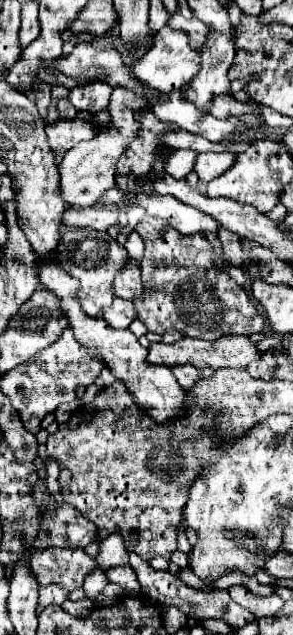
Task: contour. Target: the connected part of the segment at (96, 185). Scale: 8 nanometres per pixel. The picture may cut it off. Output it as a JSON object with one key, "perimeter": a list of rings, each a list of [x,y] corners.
{"perimeter":[[[121,87],[113,89],[109,111],[111,111],[111,123],[107,133],[99,133],[87,143],[79,143],[79,147],[65,153],[63,161],[59,163],[59,191],[65,203],[69,205],[81,205],[91,207],[107,189],[115,187],[115,163],[123,155],[129,141],[137,135],[139,123],[135,119],[135,113],[147,111],[149,105],[131,95],[129,91],[123,91]]]}

